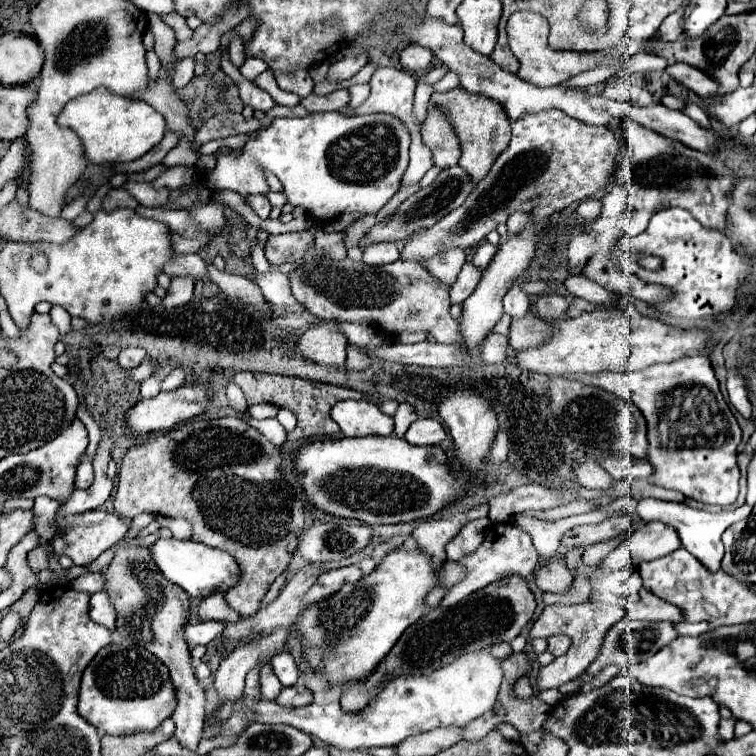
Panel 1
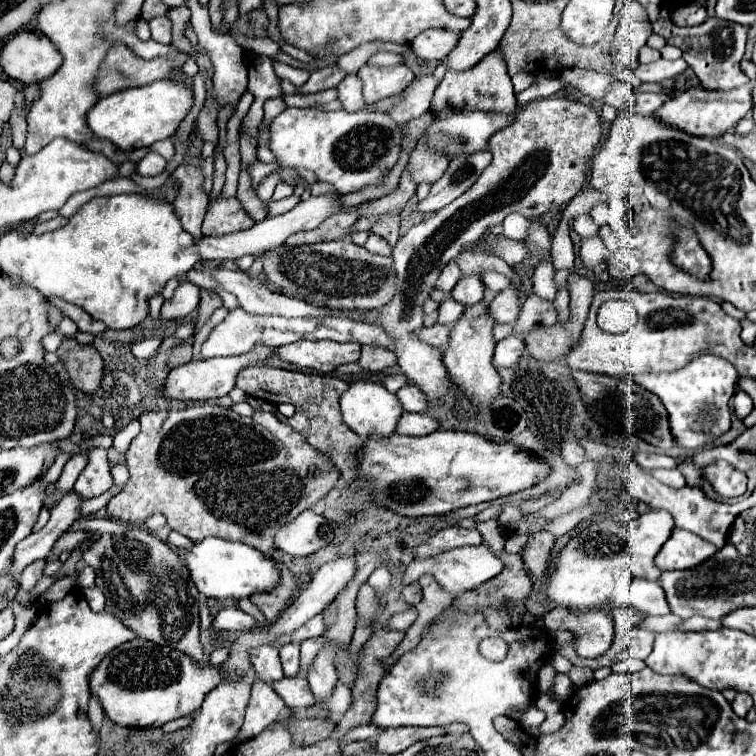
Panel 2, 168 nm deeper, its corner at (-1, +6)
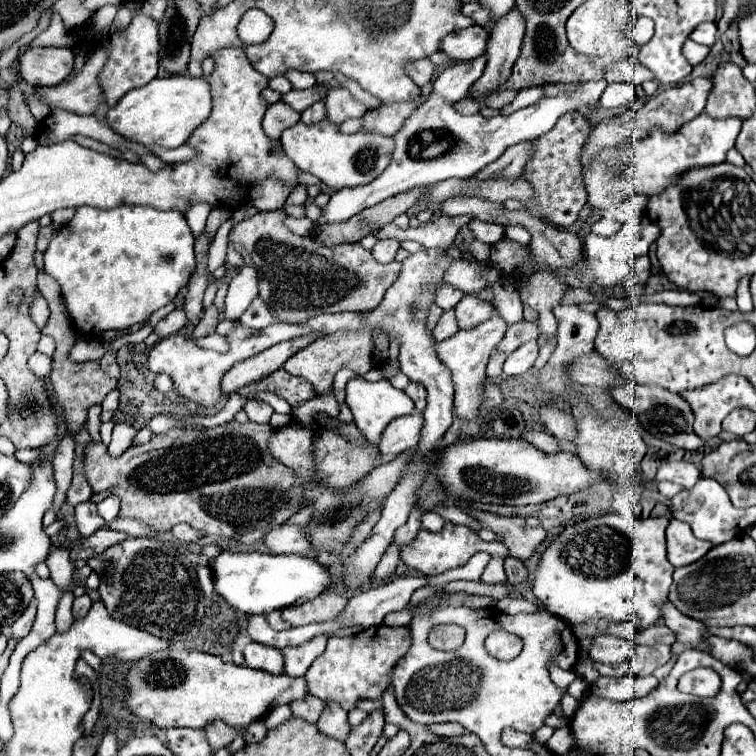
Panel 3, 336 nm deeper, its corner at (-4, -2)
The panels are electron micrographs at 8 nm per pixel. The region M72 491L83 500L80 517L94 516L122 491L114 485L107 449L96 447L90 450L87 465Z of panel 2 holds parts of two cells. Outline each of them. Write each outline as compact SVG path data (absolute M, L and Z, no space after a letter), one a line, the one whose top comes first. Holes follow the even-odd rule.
M104 447L90 450L87 465L74 484L73 493L82 500L102 495L114 485L108 451Z
M112 485L108 491L102 493L98 497L93 497L92 499L84 499L80 506L80 517L94 516L96 512L105 508L107 504L111 501L115 495L119 494L122 490L116 485Z

